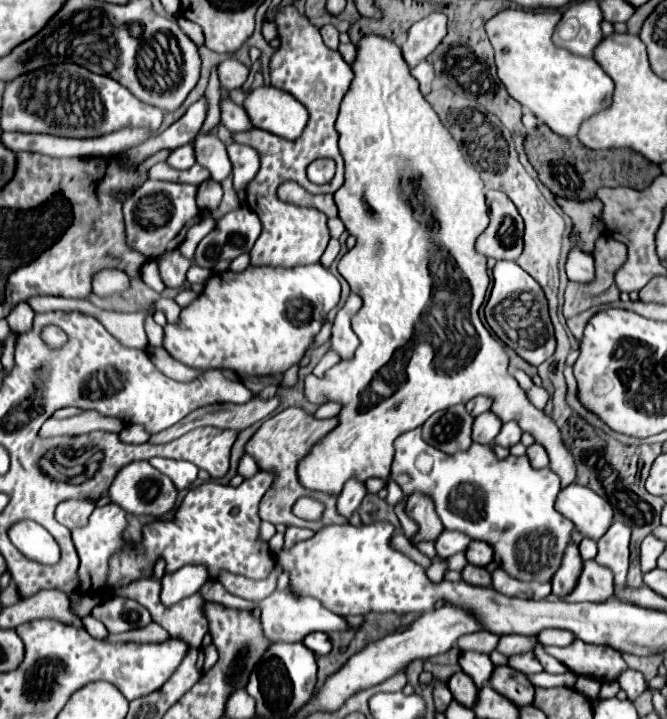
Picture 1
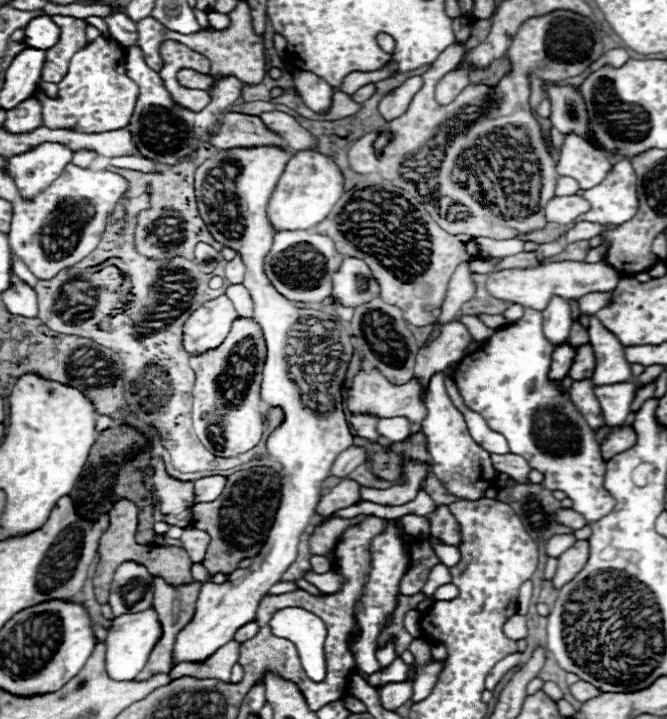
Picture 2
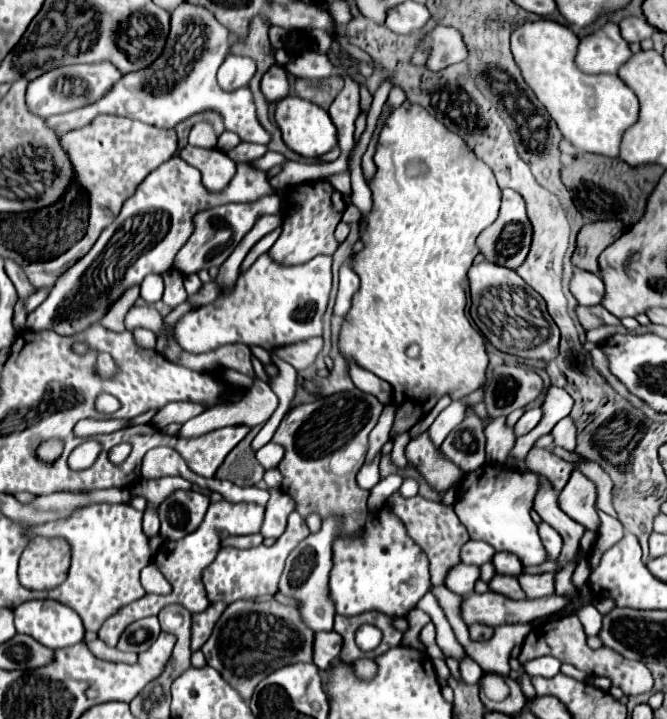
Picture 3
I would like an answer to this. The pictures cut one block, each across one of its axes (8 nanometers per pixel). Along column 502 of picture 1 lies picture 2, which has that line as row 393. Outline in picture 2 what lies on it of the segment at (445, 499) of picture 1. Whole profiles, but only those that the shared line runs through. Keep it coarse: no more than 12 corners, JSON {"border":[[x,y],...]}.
{"border":[[542,312],[456,364],[464,404],[588,522],[616,504]]}

